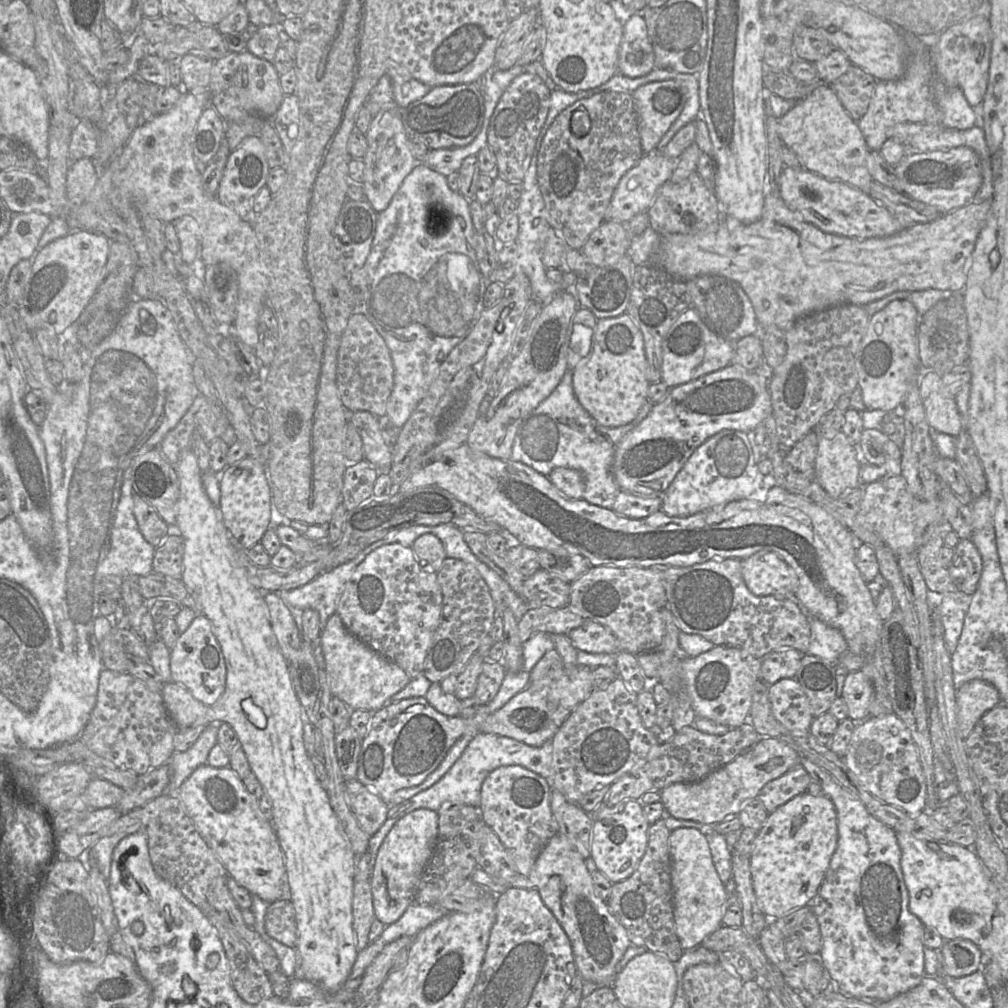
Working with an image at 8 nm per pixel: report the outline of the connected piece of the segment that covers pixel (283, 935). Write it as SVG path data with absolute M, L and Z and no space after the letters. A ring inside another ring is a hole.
M280 898L269 906L265 915L265 930L278 942L291 947L297 946L295 909L288 898Z

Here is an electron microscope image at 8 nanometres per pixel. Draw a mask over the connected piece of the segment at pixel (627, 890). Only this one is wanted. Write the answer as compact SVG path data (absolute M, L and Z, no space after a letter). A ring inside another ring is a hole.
M663 818L649 826L647 848L637 869L627 879L612 884L606 902L611 913L627 930L631 945L645 947L675 963L684 950L675 932L673 917L670 833Z

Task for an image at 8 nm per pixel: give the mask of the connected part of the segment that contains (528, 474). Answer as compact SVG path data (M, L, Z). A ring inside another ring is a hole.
M456 442L440 443L412 461L405 479L399 487L395 487L395 491L407 492L425 486L439 487L449 492L479 516L496 523L501 532L514 543L536 550L564 547L583 555L591 566L662 569L669 566L688 567L715 558L743 560L760 551L773 552L797 574L798 587L793 598L803 609L811 617L840 630L850 651L870 657L860 669L871 679L874 688L869 717L892 713L879 654L879 638L884 622L880 619L867 584L855 564L858 542L839 520L804 496L773 486L764 500L734 500L686 517L669 516L660 509L645 518L633 519L619 515L612 509L591 504L582 498L571 499L563 495L548 476L521 462L493 458L474 452L466 443Z

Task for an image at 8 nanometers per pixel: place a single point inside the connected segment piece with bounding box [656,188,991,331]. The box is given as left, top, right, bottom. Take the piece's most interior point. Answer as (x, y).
(788, 268)

